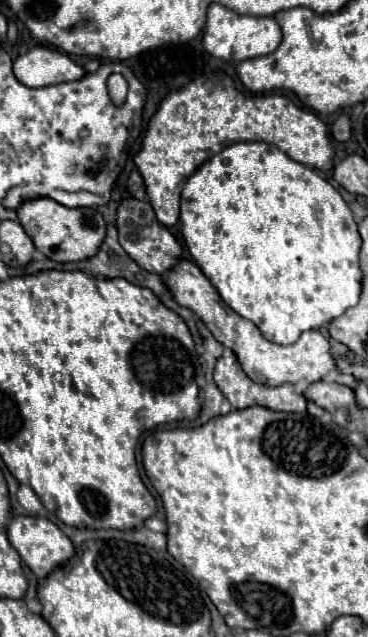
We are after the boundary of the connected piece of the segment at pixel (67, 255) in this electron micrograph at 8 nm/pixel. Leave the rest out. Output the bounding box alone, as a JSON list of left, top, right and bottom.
[16,198,106,262]

